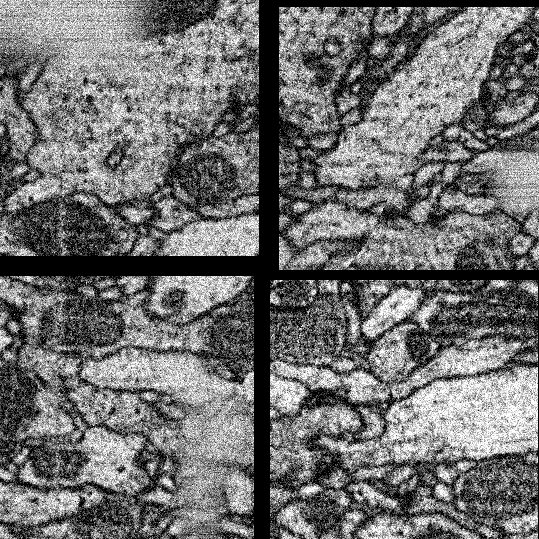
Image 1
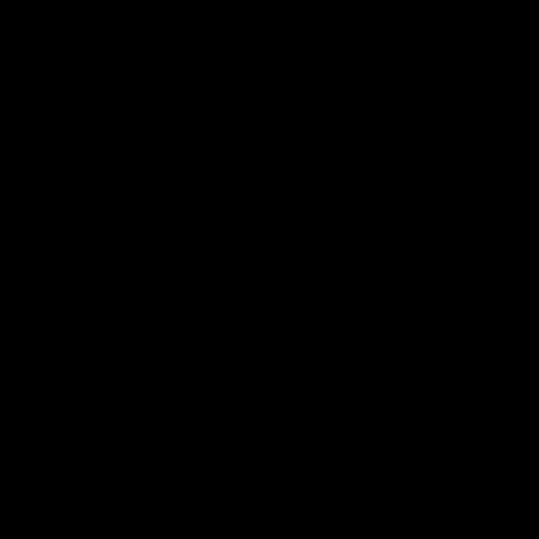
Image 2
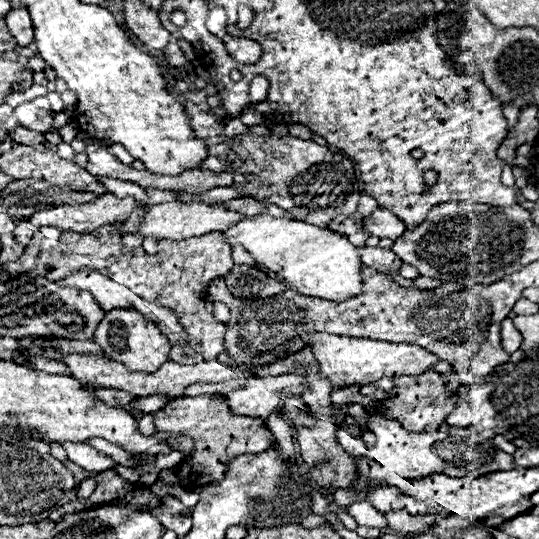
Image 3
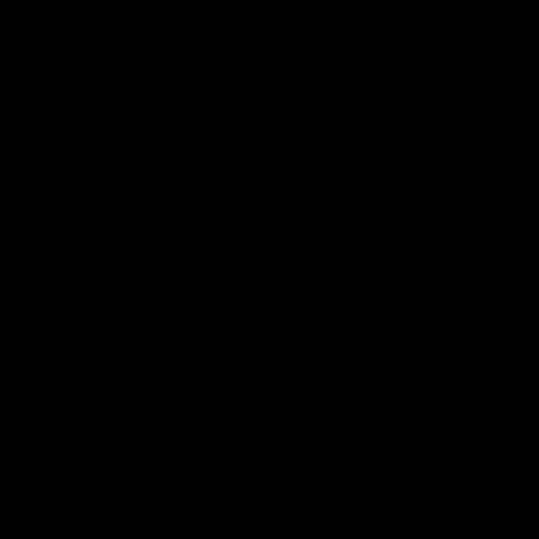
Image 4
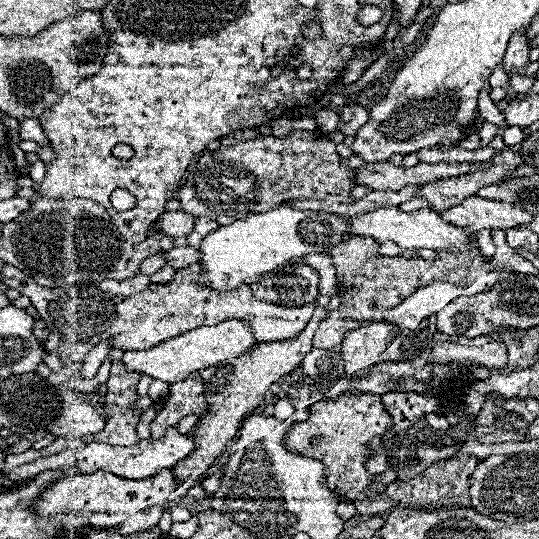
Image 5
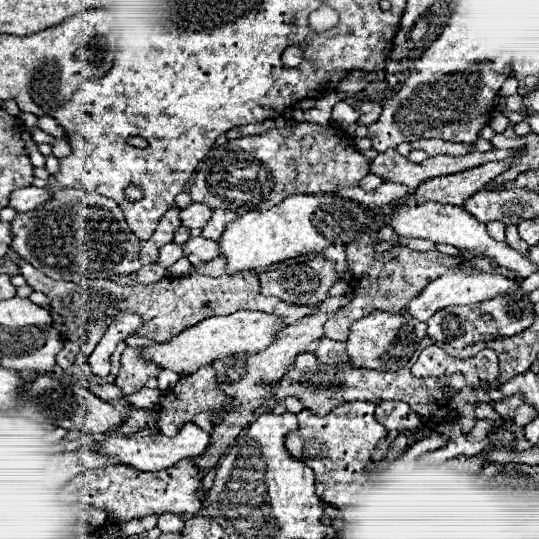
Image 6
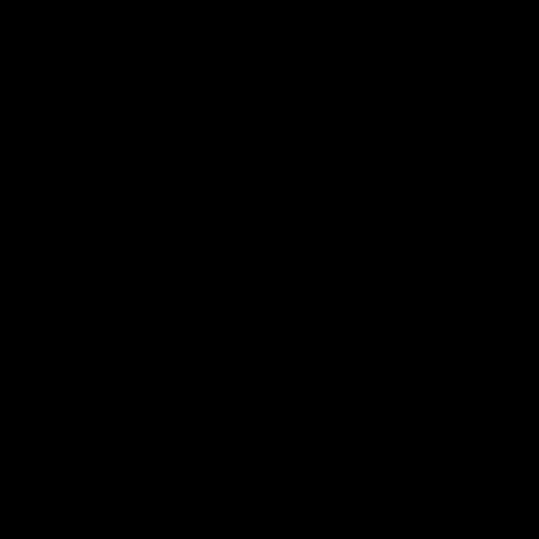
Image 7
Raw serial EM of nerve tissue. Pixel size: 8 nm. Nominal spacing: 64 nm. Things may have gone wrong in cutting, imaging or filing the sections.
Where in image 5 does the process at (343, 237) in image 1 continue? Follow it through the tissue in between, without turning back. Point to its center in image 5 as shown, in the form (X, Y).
(425, 229)

